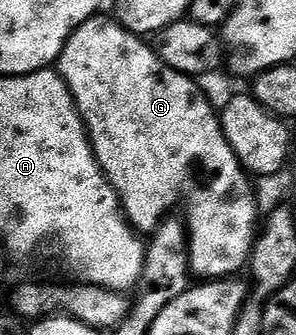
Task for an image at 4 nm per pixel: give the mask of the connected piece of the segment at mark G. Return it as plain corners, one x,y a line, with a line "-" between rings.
94,16
88,18
82,26
75,28
75,32
67,40
67,44
63,48
61,57
57,59
55,66
59,71
61,78
67,84
67,88
73,97
73,105
81,114
81,118
85,122
85,129
89,131
89,142
93,145
93,154
97,158
97,165
101,167
105,173
105,178
117,194
117,198
121,202
121,208
125,212
125,218
134,230
142,235
148,236
157,229
160,222
167,217
181,201
185,198
185,211
183,217
185,225
189,228
189,268
194,275
198,274
201,280
229,280
240,270
244,271
249,264
249,256
253,252
253,240
259,230
259,214
257,218
257,198
253,195
253,186
250,175
246,174
244,168
239,164
239,160
235,156
235,152
231,148
231,144
227,144
227,136
221,127
221,119
218,111
208,102
208,98
204,96
200,90
198,83
194,81
190,75
181,74
175,68
171,68
167,64
163,64
163,60
159,60
159,56
154,52
152,45
144,37
132,34
130,30
121,27
121,23
112,17
101,18
102,16

